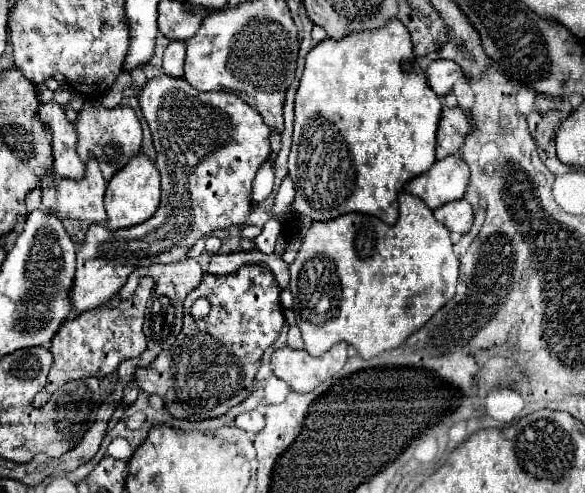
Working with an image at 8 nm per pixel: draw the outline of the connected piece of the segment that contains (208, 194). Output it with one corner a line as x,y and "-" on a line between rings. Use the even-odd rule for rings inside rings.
161,74
147,80
147,84
139,88
137,100
145,120
149,122
153,144
157,150
155,166
161,174
163,188
161,206
153,218
131,228
111,232
103,224
89,226
85,240
77,244
77,270
69,294
71,308
77,312
85,312
109,302
119,292
131,270
155,262
179,262
187,256
187,250
199,238
205,238
213,230
245,224
251,212
251,182
261,164
271,154
269,126
265,126
263,118
247,102
243,102
231,92
201,92
195,90
185,78

